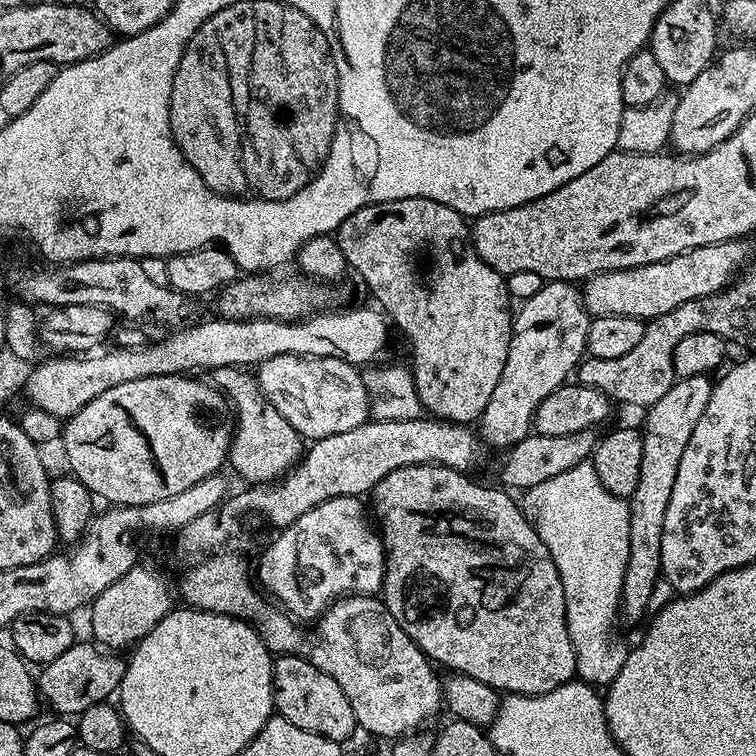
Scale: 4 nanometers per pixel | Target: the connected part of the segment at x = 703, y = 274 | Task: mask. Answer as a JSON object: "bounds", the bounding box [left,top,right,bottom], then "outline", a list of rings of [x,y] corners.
{"bounds":[583,240,748,322],"outline":[[[727,240],[721,244],[691,248],[689,252],[662,262],[599,272],[583,281],[584,308],[592,318],[633,316],[647,322],[682,306],[682,302],[690,302],[694,298],[709,296],[727,288],[745,263],[743,260],[748,256],[746,245],[744,240]]]}

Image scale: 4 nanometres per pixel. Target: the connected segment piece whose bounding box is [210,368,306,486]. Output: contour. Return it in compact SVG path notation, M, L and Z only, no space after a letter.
M217 368L211 373L211 383L215 384L225 397L230 401L234 409L234 431L230 436L228 460L230 468L237 472L242 479L248 480L249 485L270 484L279 481L281 476L288 475L306 451L305 441L274 410L272 403L264 396L260 389L259 379L252 376L251 371L244 368Z

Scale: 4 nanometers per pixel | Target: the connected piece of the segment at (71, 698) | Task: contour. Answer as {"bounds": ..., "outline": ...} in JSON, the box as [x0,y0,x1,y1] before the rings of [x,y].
{"bounds":[38,642,126,718],"outline":[[[92,642],[80,643],[72,643],[66,654],[58,654],[54,662],[43,665],[38,672],[38,689],[43,703],[48,703],[56,711],[53,713],[64,718],[75,717],[86,710],[86,706],[102,704],[115,697],[124,677],[126,660],[123,655],[113,654]]]}

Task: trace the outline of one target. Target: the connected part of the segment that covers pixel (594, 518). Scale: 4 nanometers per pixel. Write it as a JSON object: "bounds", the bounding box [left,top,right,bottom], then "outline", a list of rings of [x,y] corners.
{"bounds":[522,459,630,686],"outline":[[[591,459],[570,466],[566,474],[558,474],[538,486],[527,489],[522,496],[524,515],[532,521],[536,532],[546,542],[554,566],[558,566],[558,578],[562,578],[562,590],[566,598],[566,626],[576,655],[576,676],[586,684],[607,686],[622,670],[629,645],[620,644],[616,624],[620,615],[622,580],[626,578],[626,558],[630,558],[630,514],[627,499],[610,494],[598,478]]]}

